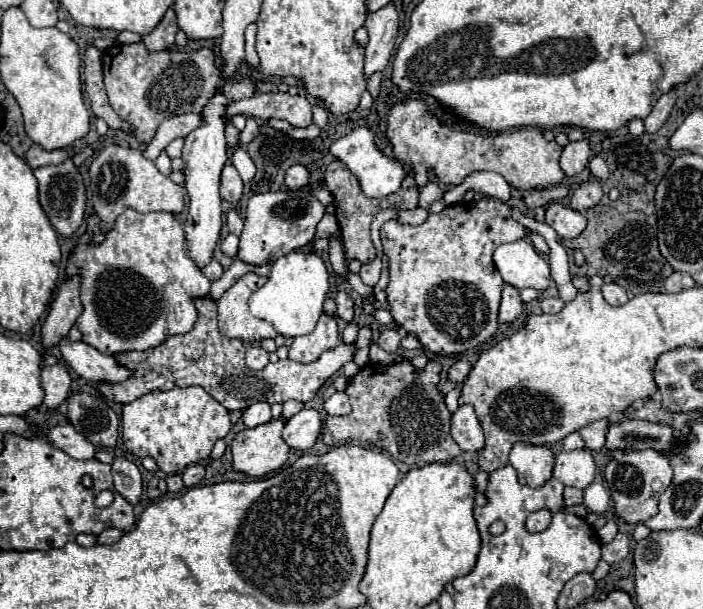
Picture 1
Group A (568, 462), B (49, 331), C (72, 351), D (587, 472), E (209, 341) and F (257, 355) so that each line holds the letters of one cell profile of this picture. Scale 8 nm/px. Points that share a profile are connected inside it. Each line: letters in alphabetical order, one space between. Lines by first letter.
A D
B
C
E
F

